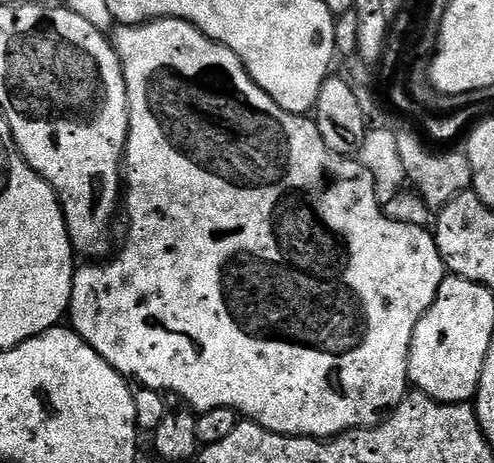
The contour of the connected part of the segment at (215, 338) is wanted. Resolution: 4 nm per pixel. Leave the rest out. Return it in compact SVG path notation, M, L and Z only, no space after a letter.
M154 18L154 19L152 19L152 20L150 20L150 21L148 21L148 22L142 22L142 23L141 23L141 25L140 25L140 26L122 26L122 25L118 25L118 26L117 26L117 27L116 27L116 29L114 29L114 30L113 30L113 31L112 31L112 34L111 34L111 38L112 38L112 41L113 41L113 42L114 42L114 43L115 43L115 49L116 49L116 51L117 51L117 54L118 54L118 58L119 58L119 60L120 60L120 61L121 61L121 64L122 64L122 72L123 72L123 76L124 76L124 77L125 77L125 80L126 80L126 94L127 94L127 104L128 104L128 105L129 105L129 134L128 134L128 135L127 135L127 136L126 136L126 144L125 144L125 150L124 150L124 153L123 153L123 212L124 212L124 208L125 208L125 214L126 214L126 216L127 216L127 217L129 217L129 231L127 231L127 232L126 232L126 234L125 234L125 243L123 243L123 244L122 244L122 246L121 246L121 251L119 251L119 252L118 252L118 254L117 254L117 255L115 255L115 256L114 256L114 258L113 258L113 259L111 259L111 260L110 260L110 262L105 262L105 261L107 261L107 260L101 260L101 261L98 261L98 262L97 262L97 263L96 263L96 264L98 264L98 266L81 266L81 265L78 265L78 266L77 266L77 267L76 267L76 269L74 269L74 272L73 272L73 287L72 287L72 288L71 288L71 300L70 300L70 301L69 301L69 309L68 309L68 311L67 311L67 318L68 318L68 321L70 321L70 320L71 320L71 321L73 321L73 322L70 322L70 323L71 323L71 329L73 329L73 330L74 330L74 332L76 332L76 334L78 334L78 335L79 335L79 336L80 336L80 338L81 338L81 339L82 339L82 340L83 340L83 341L84 341L84 342L86 342L86 344L87 344L87 345L89 345L89 346L90 346L90 347L91 347L91 348L95 348L95 352L99 352L99 356L103 356L103 360L107 360L107 364L111 364L111 368L115 368L115 369L116 369L116 370L117 370L117 371L118 371L118 372L119 372L119 373L120 373L120 374L122 374L122 376L123 376L123 377L125 377L125 378L126 378L126 380L128 380L128 381L129 381L129 382L130 382L130 383L132 383L132 385L133 385L133 386L134 386L134 387L137 387L137 386L142 386L142 388L143 388L143 389L145 389L145 390L170 390L170 392L171 392L171 393L173 393L173 394L178 394L178 396L179 396L179 397L181 397L181 398L182 398L182 400L183 400L183 401L185 401L185 402L182 402L182 403L184 403L184 405L185 405L185 406L186 406L186 407L189 407L189 408L192 408L192 409L193 409L193 410L194 410L194 411L197 411L197 412L200 412L200 411L202 411L202 410L214 410L214 409L215 409L215 408L231 408L231 409L232 409L232 410L236 410L236 411L237 411L237 413L238 413L238 415L241 415L241 416L244 416L244 417L245 417L245 418L246 418L246 419L248 419L248 421L251 421L251 422L257 422L257 423L258 423L258 424L259 424L259 425L261 425L261 426L262 426L262 427L263 427L263 428L267 428L267 429L268 429L268 430L270 430L270 431L271 431L271 432L275 432L275 433L276 433L276 434L286 434L286 436L288 436L288 437L289 437L289 438L320 438L320 439L322 439L322 440L324 440L324 439L326 439L326 438L335 438L335 437L337 437L337 435L338 435L338 434L344 434L344 433L345 433L345 431L347 431L347 430L359 430L359 429L362 429L362 428L364 428L364 427L367 427L367 426L375 426L375 425L377 425L377 423L378 423L378 422L380 422L380 421L382 421L382 419L384 419L384 418L385 418L385 417L386 417L386 415L388 415L388 414L389 414L389 413L390 413L390 412L392 412L392 411L393 411L393 410L394 410L394 408L396 408L396 407L397 407L397 406L398 406L398 404L399 404L399 403L401 403L401 401L403 401L403 399L405 399L405 396L406 396L406 393L407 393L407 391L408 391L408 390L409 390L409 389L410 389L410 386L411 386L411 383L410 383L410 381L409 381L409 349L410 349L410 348L411 348L411 336L412 336L412 335L413 335L413 329L414 329L414 328L415 328L415 324L419 324L419 320L420 320L420 319L421 319L421 318L422 318L422 317L423 317L423 316L424 316L424 314L425 314L425 313L426 313L426 312L427 312L427 308L431 308L431 304L432 304L432 303L433 303L433 301L434 301L434 300L435 300L435 296L436 296L436 295L437 295L437 293L438 293L438 292L439 292L439 288L440 288L440 287L441 287L441 285L442 285L442 284L443 284L443 280L444 280L444 279L445 279L445 278L446 278L446 277L447 277L447 271L446 271L446 268L445 268L445 265L444 265L444 264L443 264L443 260L442 260L442 259L441 259L441 257L440 257L440 256L439 256L439 248L438 248L438 247L437 247L437 242L436 242L436 240L434 240L434 238L433 238L433 236L432 236L432 233L430 233L430 231L429 231L429 230L428 230L428 229L426 229L426 227L424 227L424 226L412 226L412 225L411 225L411 224L407 224L407 223L406 223L406 222L400 222L400 221L399 221L399 220L391 220L391 219L390 219L390 218L388 218L388 216L386 216L386 214L385 214L385 211L384 211L384 209L383 209L383 205L381 205L381 204L380 204L380 203L379 203L379 202L378 202L378 201L377 201L377 199L376 199L376 198L375 198L375 190L376 190L376 188L375 188L375 180L373 180L373 179L372 179L372 176L371 176L371 172L369 172L369 171L368 171L368 170L367 170L367 168L365 168L365 167L364 167L364 165L363 165L363 163L362 163L362 162L361 162L361 161L358 161L358 159L357 159L357 158L356 158L356 157L353 157L353 156L346 156L346 155L343 155L343 154L333 154L333 153L332 153L332 152L331 152L331 150L330 150L330 149L329 149L329 148L327 148L327 144L323 144L323 136L319 136L319 128L318 128L318 127L317 127L317 123L316 123L316 121L314 121L314 119L313 119L313 118L312 118L312 117L309 117L309 116L306 116L306 115L304 115L304 114L292 114L292 113L291 113L291 112L287 112L287 111L286 111L286 110L284 110L284 109L283 109L283 108L279 108L279 104L275 104L275 100L271 100L271 96L270 96L270 95L269 95L269 94L268 94L268 93L267 93L267 92L263 92L263 88L259 88L259 87L258 87L258 86L256 86L256 84L255 84L255 83L254 83L254 82L253 82L253 77L252 77L252 76L250 76L250 74L249 74L249 73L247 73L247 72L246 72L246 70L245 70L245 66L244 66L244 65L243 65L243 64L242 64L242 63L241 63L241 61L240 61L240 60L239 60L239 56L235 56L235 52L231 52L231 51L230 51L230 50L228 50L228 49L227 49L227 47L225 47L225 46L224 46L224 45L223 45L223 44L219 44L219 43L218 43L218 42L212 42L212 40L211 40L211 39L209 39L209 38L207 38L207 37L205 37L205 33L204 33L204 32L203 32L203 31L202 31L202 30L199 30L199 29L197 29L197 27L196 27L196 26L193 26L193 25L191 25L191 24L190 24L190 22L184 22L184 21L183 21L183 20L182 20L182 18Z

